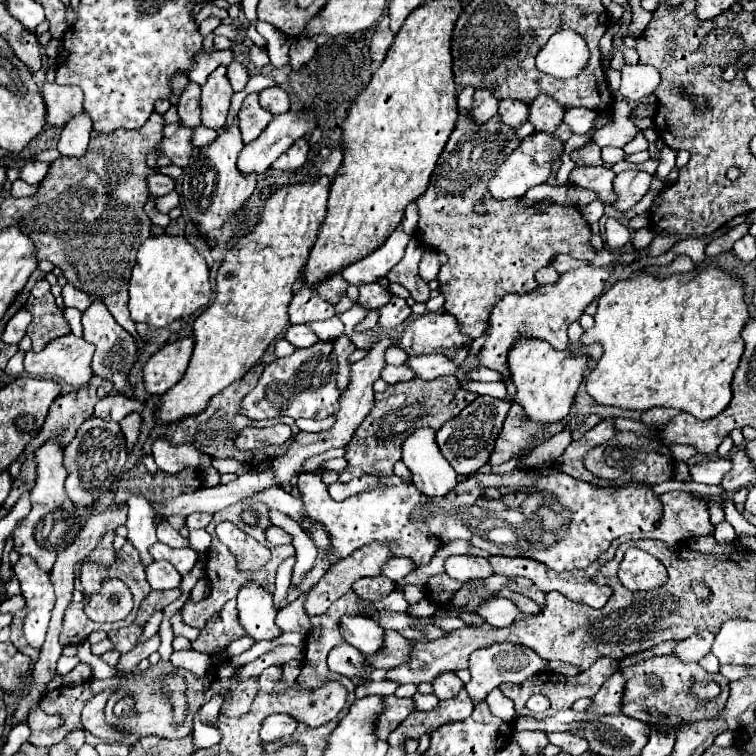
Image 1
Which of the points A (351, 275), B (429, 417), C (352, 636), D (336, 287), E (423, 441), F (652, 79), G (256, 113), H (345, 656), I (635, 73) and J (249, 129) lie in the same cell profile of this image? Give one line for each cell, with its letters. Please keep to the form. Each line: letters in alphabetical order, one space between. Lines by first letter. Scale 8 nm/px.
A
B
C
D
E
F I
G J
H

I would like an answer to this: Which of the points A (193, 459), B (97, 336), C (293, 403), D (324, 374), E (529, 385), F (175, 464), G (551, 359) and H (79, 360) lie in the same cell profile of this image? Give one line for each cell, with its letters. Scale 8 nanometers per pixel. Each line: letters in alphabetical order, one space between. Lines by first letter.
A F
B
C D
E G
H

